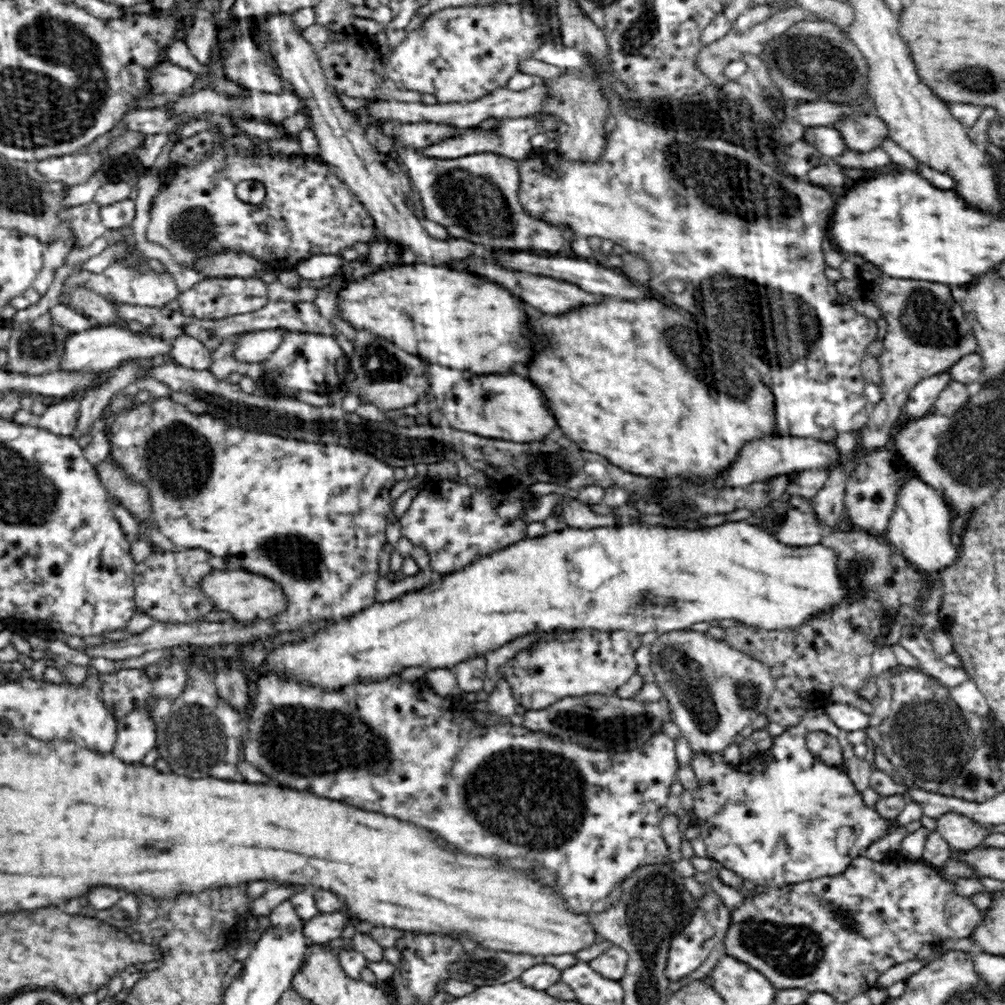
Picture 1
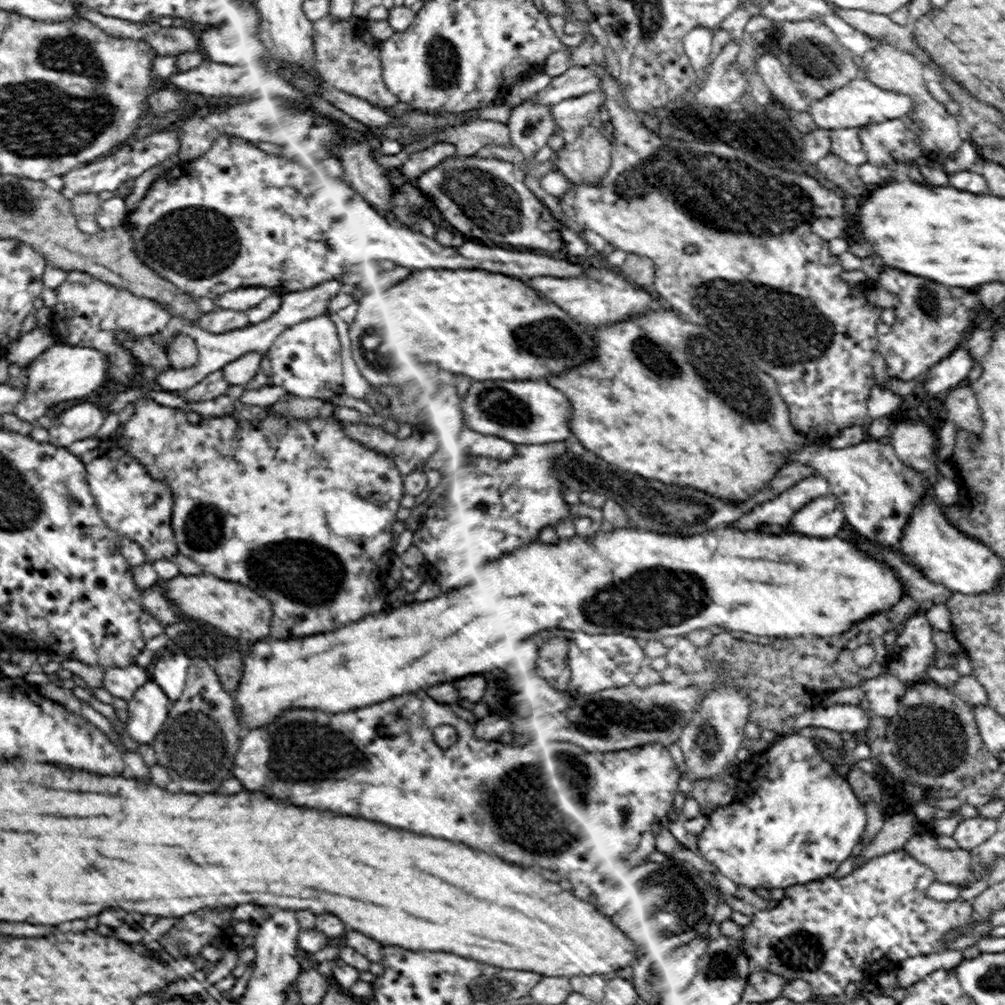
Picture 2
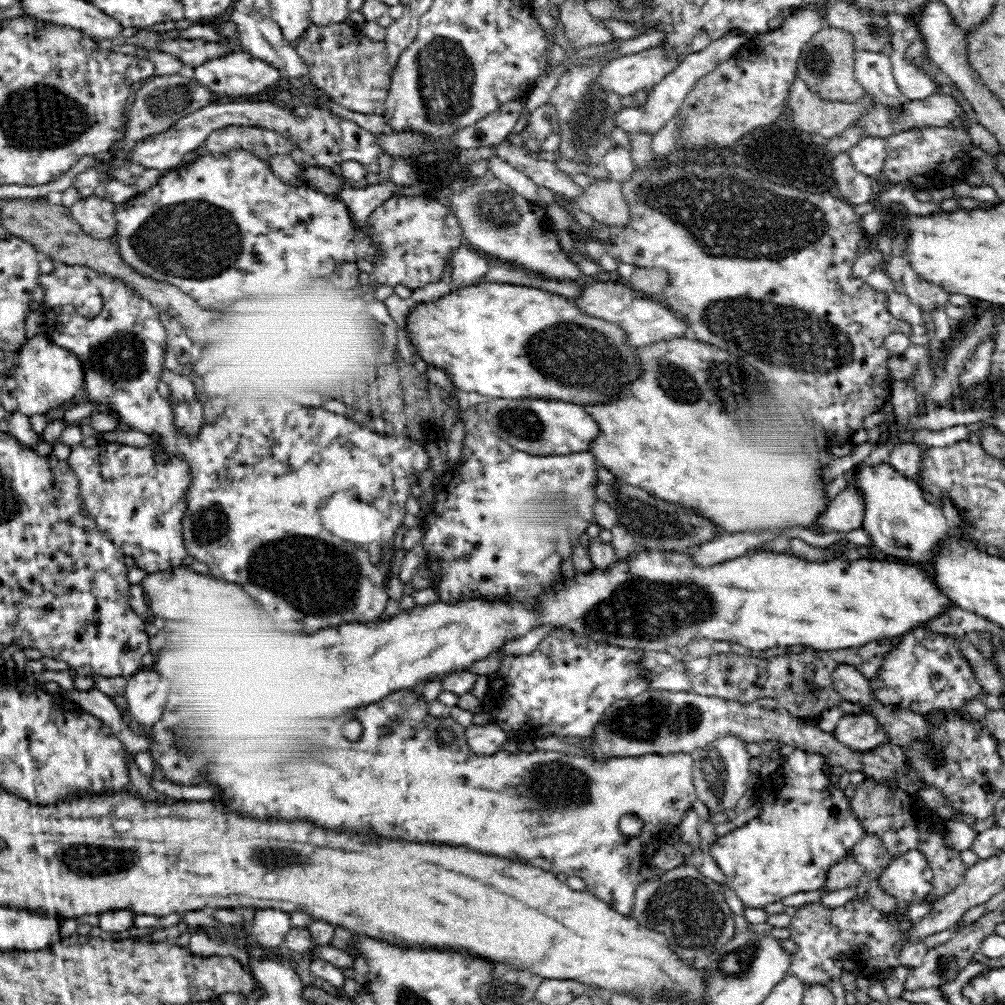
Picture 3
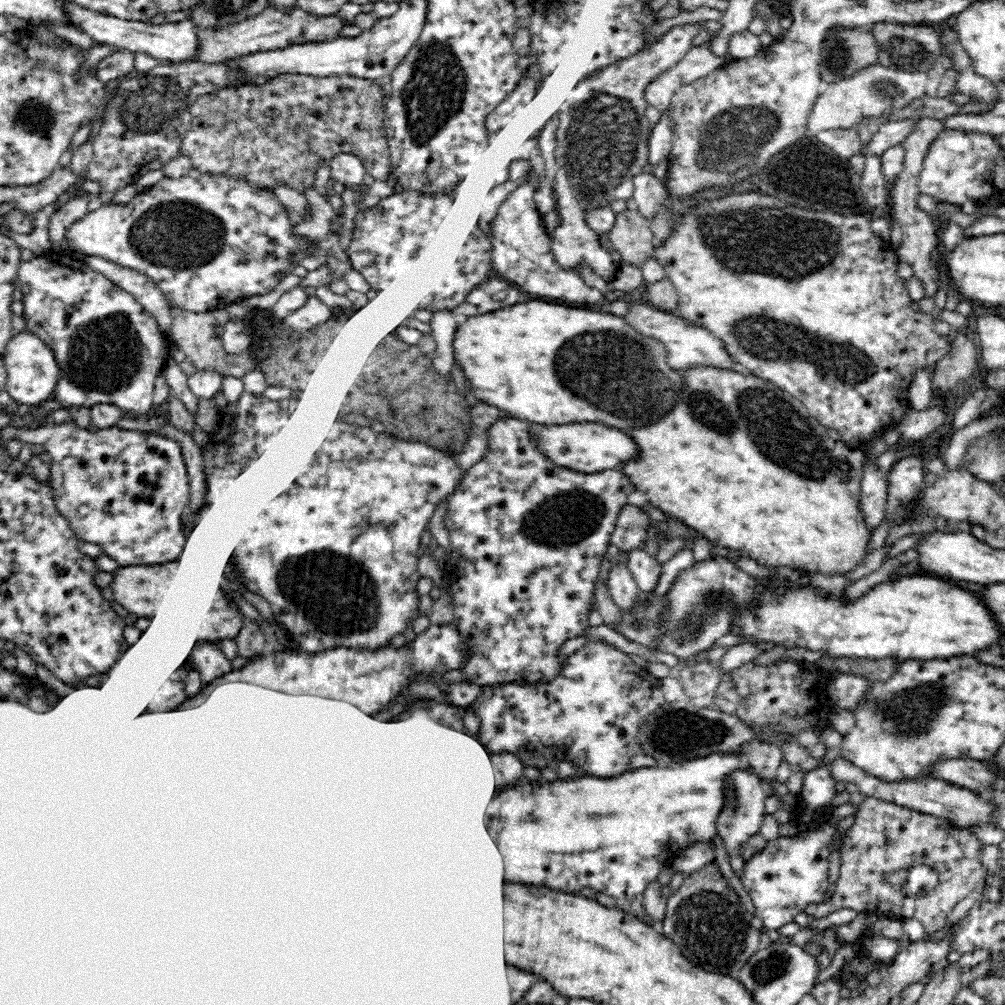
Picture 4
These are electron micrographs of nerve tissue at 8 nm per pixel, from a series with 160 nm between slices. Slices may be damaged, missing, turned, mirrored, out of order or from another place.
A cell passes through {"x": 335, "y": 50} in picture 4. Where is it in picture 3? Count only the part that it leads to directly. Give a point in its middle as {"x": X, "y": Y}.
{"x": 239, "y": 74}

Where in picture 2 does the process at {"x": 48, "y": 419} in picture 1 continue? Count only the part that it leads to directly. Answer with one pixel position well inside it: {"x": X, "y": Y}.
{"x": 81, "y": 423}

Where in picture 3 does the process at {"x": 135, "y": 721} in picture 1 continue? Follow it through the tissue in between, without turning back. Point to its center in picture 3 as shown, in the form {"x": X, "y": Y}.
{"x": 147, "y": 692}

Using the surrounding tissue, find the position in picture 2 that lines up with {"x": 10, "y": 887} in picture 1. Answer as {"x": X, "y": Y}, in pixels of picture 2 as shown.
{"x": 13, "y": 894}

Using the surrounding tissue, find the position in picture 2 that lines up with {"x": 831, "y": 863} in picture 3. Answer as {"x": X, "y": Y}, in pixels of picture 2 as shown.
{"x": 828, "y": 856}

